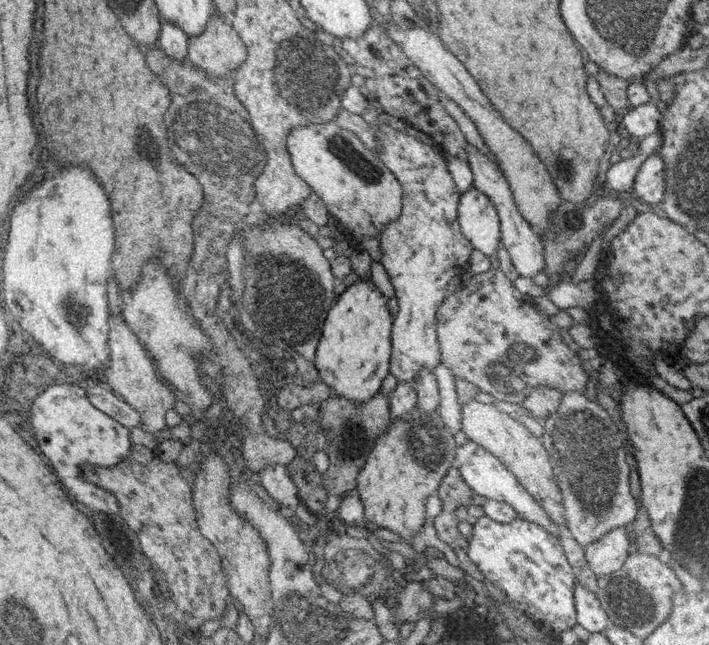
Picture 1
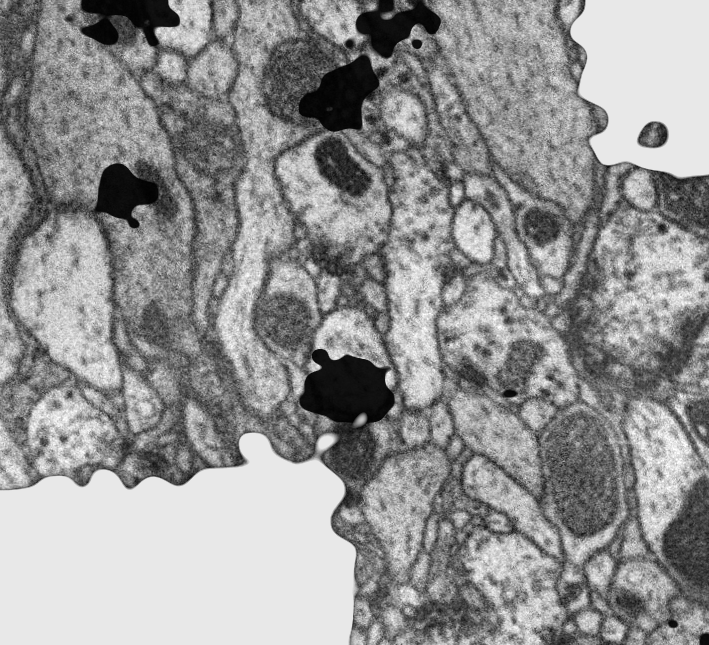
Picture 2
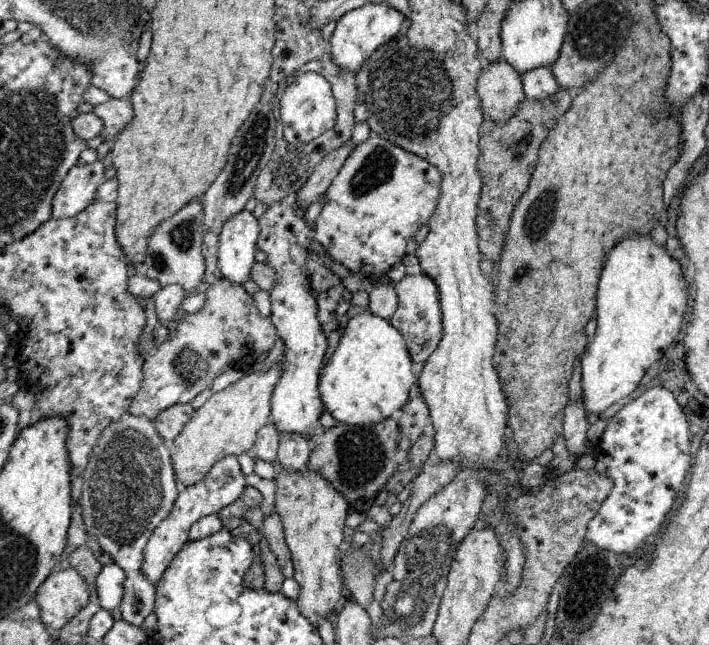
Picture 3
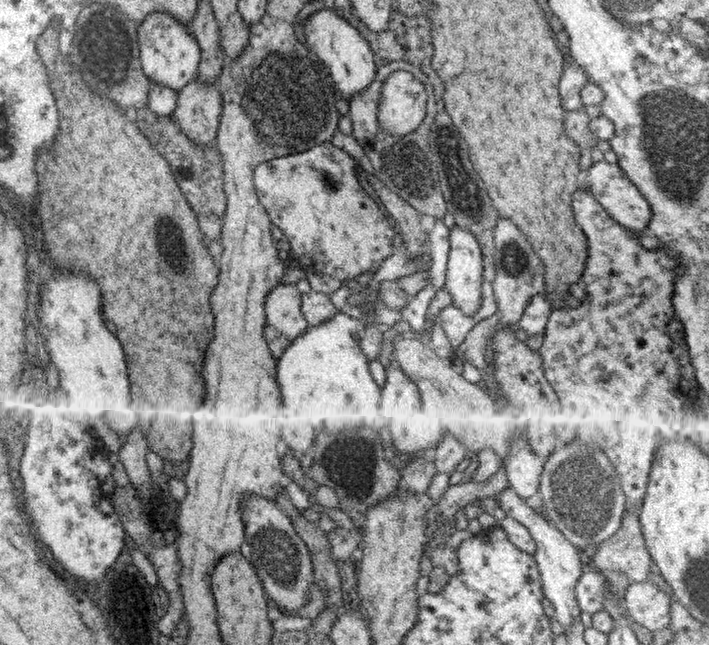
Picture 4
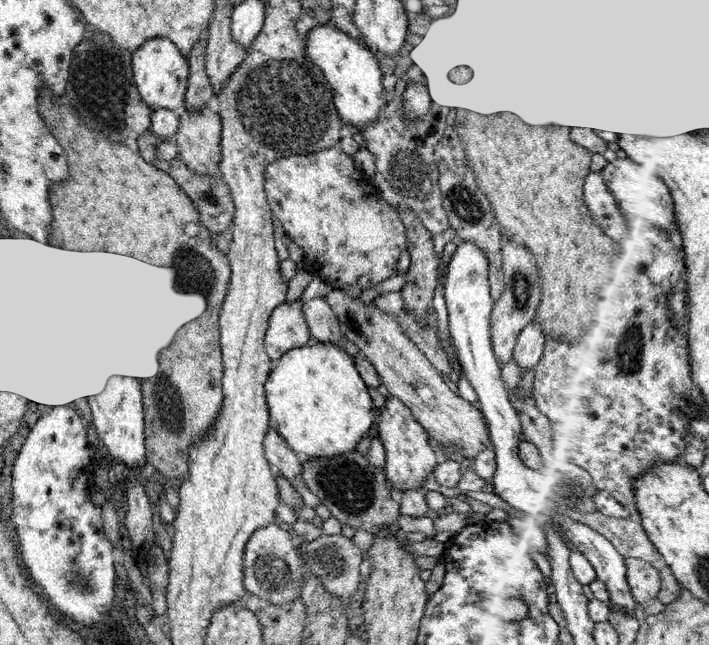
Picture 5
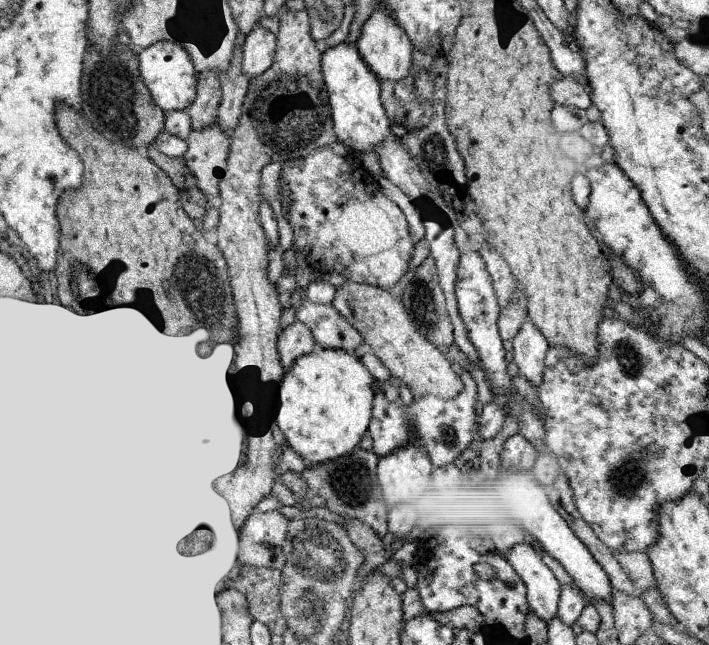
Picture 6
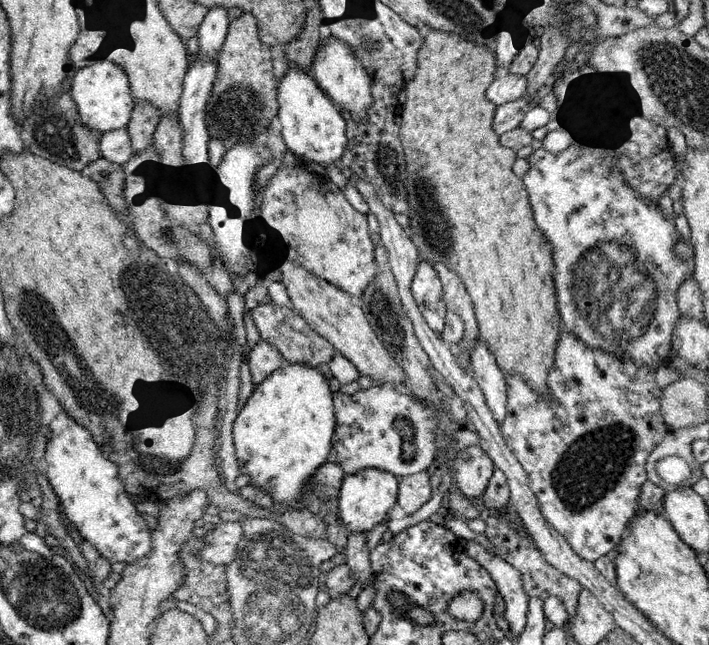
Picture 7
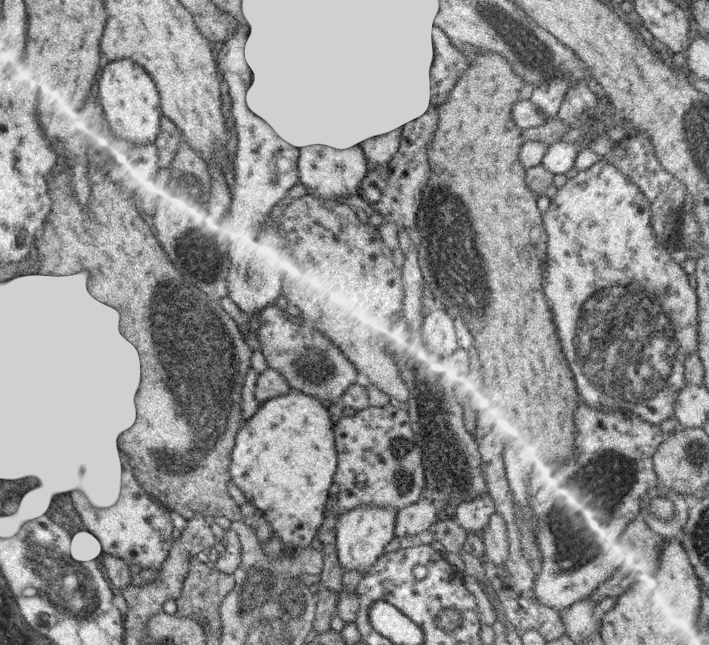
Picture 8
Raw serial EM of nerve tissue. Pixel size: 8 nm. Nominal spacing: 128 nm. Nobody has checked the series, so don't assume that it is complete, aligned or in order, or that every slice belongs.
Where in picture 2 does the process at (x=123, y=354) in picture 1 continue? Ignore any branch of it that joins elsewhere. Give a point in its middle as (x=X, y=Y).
(x=141, y=409)

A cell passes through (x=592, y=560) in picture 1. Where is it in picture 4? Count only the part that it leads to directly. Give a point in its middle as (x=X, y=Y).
(x=590, y=590)

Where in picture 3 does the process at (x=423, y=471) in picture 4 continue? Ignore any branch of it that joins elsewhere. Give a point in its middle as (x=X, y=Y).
(x=294, y=451)

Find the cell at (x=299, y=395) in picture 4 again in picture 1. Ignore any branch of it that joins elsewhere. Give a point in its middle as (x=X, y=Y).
(x=353, y=347)

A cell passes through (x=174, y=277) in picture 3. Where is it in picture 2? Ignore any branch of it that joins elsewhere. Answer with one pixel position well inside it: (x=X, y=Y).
(x=545, y=229)

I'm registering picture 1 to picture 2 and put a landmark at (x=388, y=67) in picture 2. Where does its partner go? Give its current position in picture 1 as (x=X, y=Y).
(x=387, y=70)

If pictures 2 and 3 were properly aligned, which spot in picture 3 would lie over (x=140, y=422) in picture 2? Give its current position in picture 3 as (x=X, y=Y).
(x=568, y=422)

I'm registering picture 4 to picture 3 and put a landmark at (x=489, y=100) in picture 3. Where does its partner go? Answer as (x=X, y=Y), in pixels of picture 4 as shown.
(x=214, y=100)

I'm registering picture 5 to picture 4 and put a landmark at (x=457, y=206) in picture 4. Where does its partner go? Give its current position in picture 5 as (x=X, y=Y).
(x=462, y=207)

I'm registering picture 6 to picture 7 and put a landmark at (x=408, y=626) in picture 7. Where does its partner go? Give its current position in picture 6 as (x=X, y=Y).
(x=440, y=625)

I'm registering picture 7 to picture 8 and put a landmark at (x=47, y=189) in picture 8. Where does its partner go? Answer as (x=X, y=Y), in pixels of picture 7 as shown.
(x=11, y=194)

